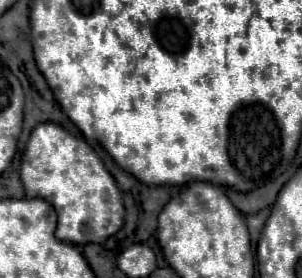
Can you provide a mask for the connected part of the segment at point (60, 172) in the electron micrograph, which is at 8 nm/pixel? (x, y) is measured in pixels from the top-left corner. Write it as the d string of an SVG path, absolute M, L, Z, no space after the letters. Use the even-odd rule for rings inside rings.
M41 123L31 131L21 163L21 181L27 199L39 197L55 207L59 217L55 237L59 241L73 245L103 243L123 225L121 191L103 161L81 137L67 133L55 123Z

